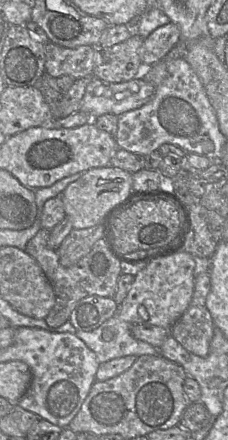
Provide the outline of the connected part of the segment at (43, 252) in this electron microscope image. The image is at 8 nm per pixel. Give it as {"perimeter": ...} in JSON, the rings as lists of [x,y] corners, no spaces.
{"perimeter":[[[41,228],[27,242],[24,251],[36,260],[54,289],[55,304],[44,320],[48,326],[55,328],[69,321],[72,310],[81,299],[91,295],[113,298],[122,271],[121,259],[115,254],[108,241],[98,240],[89,253],[76,264],[65,267],[60,264],[57,251],[47,246],[48,236],[49,231]]]}

